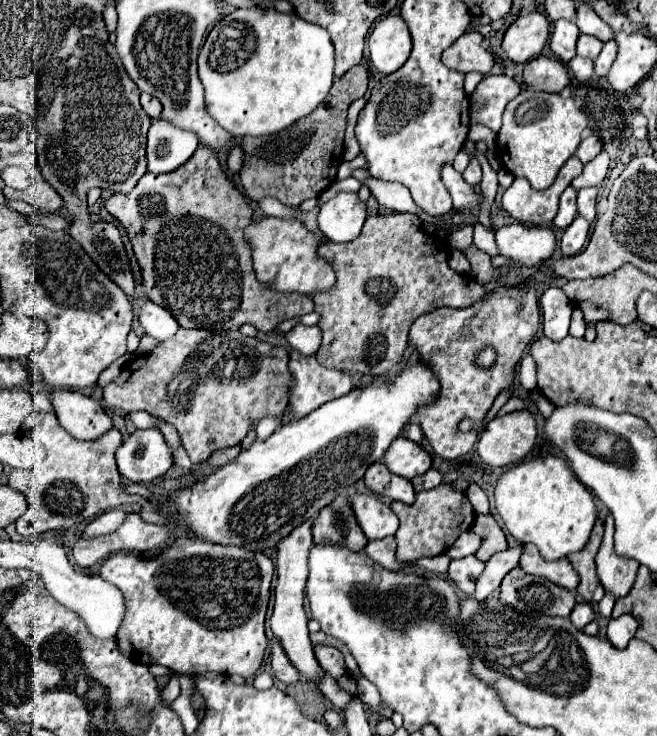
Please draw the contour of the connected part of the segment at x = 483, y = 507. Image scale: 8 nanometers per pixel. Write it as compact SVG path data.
M470 483L466 497L468 497L468 501L472 503L472 507L474 507L476 513L482 513L482 515L488 515L488 513L490 513L488 497L486 497L486 493L484 493L476 483Z

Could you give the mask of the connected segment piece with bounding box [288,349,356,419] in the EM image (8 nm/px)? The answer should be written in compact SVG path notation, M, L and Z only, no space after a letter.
M290 351L290 361L288 361L288 369L290 369L290 375L292 375L292 387L288 387L288 407L292 411L292 415L296 419L300 417L306 417L308 413L312 413L316 407L332 401L332 399L338 399L346 393L350 393L356 385L352 381L350 375L346 375L344 371L340 369L330 369L330 367L324 367L316 361L316 355L302 355L298 351Z

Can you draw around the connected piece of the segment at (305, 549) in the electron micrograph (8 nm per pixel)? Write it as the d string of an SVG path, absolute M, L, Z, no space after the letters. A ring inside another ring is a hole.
M304 521L304 525L296 527L284 541L278 545L278 557L276 557L276 569L278 569L278 585L274 589L274 613L270 617L270 629L274 637L282 643L288 659L292 665L300 671L304 681L312 681L324 671L320 669L314 651L312 651L312 641L308 637L308 627L306 627L306 613L304 613L304 585L308 579L308 555L312 549L312 521Z

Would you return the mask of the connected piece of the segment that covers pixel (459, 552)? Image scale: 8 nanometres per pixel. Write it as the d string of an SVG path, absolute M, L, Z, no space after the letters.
M468 529L468 531L464 531L464 533L456 539L456 543L448 549L448 557L450 557L450 559L460 559L460 557L466 557L466 555L474 555L474 553L478 551L480 543L482 543L480 535L476 535L472 529Z

